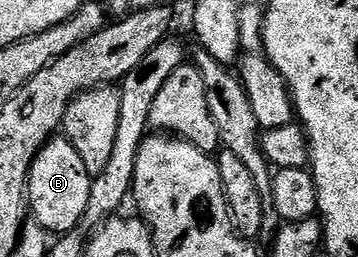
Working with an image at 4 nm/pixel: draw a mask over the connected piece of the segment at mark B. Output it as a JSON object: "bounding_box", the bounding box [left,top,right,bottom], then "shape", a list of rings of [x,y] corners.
{"bounding_box":[28,138,92,234],"shape":[[[53,138],[36,153],[28,171],[28,206],[30,216],[49,234],[67,234],[80,225],[82,214],[90,202],[92,176],[82,162],[82,154],[74,150],[67,138]]]}

